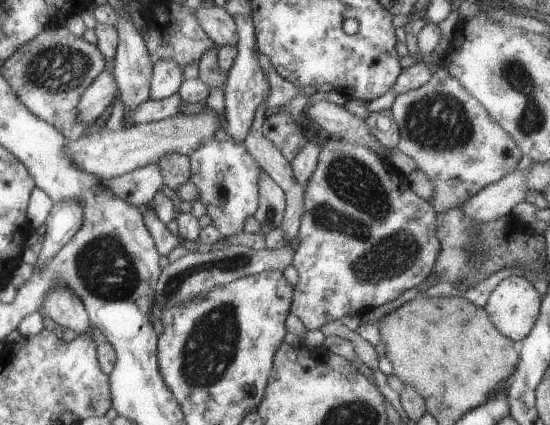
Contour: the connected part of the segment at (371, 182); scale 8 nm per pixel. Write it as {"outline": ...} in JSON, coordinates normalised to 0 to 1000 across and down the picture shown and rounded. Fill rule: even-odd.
{"outline":[[[600,322],[585,334],[580,360],[580,381],[573,405],[565,412],[562,428],[553,440],[556,459],[553,466],[555,504],[545,527],[542,555],[545,574],[535,595],[531,626],[542,638],[544,659],[535,673],[531,718],[527,734],[545,748],[558,774],[584,772],[589,762],[609,751],[620,751],[631,739],[647,739],[656,746],[675,727],[685,725],[695,715],[704,715],[711,706],[725,701],[736,682],[755,678],[789,640],[789,626],[802,588],[798,562],[795,560],[793,494],[789,485],[773,468],[762,464],[747,442],[740,419],[722,407],[705,379],[695,374],[673,348],[640,336],[620,325]]]}

